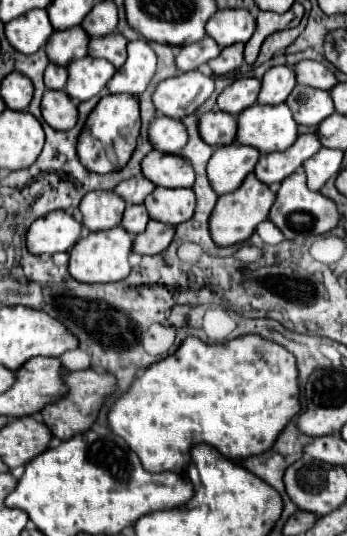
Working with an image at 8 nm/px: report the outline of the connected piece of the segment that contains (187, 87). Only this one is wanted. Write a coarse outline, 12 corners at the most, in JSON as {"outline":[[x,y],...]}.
{"outline":[[194,70],[160,82],[158,114],[180,120],[204,104],[214,80]]}

